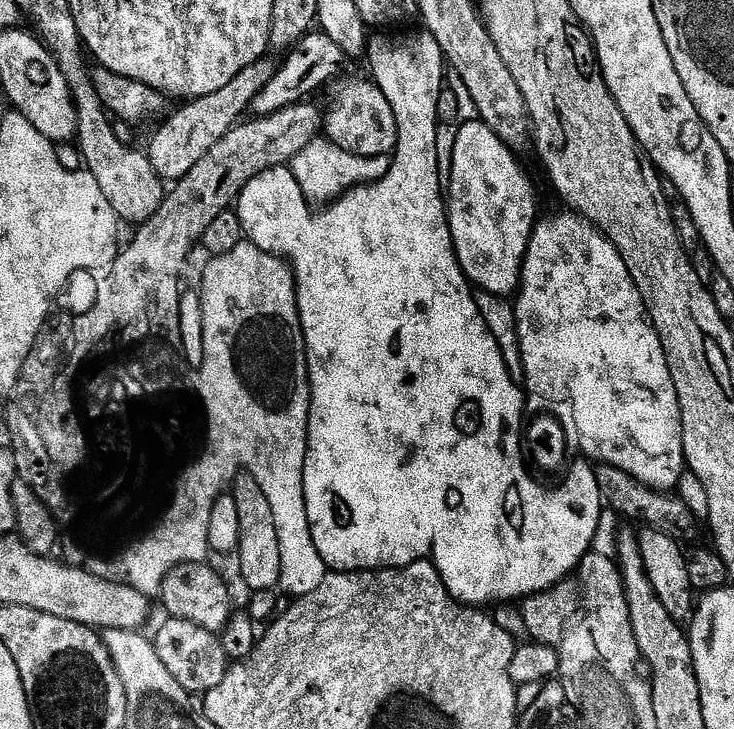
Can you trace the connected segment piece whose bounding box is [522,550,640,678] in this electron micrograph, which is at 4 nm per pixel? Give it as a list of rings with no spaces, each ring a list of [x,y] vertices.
[[[589,551],[587,556],[583,556],[575,572],[553,588],[536,596],[527,597],[522,607],[524,607],[524,628],[532,635],[529,637],[537,644],[548,644],[549,647],[555,648],[560,666],[600,662],[606,666],[606,678],[608,678],[608,654],[640,654],[640,651],[634,638],[634,626],[630,622],[630,596],[624,590],[620,565],[611,555],[603,556],[596,551]]]

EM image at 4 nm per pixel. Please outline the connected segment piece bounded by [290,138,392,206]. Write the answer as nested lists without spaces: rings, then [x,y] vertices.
[[[317,138],[297,154],[290,165],[294,178],[302,190],[305,200],[309,205],[327,206],[340,199],[346,192],[359,188],[364,184],[373,184],[381,180],[390,170],[392,165],[388,156],[358,156],[334,146],[326,138]]]

